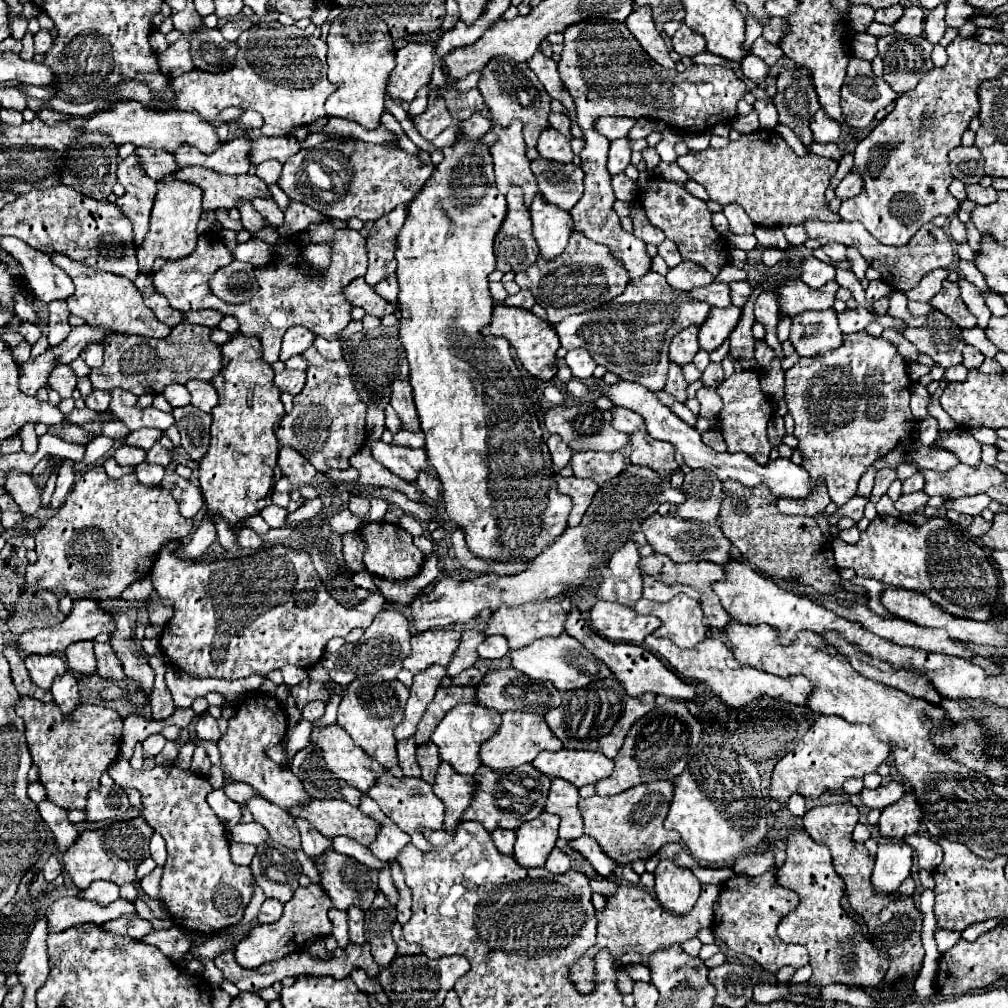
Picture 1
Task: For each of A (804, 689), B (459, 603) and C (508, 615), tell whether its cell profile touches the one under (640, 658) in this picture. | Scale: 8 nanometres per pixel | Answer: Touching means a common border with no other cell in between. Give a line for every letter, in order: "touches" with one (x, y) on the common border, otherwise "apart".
A: touches (669, 667)
B: touches (580, 610)
C: touches (564, 622)

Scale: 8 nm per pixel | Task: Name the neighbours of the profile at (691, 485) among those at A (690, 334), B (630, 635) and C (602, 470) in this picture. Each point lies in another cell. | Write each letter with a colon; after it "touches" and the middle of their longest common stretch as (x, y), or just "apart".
A: apart
B: apart
C: apart

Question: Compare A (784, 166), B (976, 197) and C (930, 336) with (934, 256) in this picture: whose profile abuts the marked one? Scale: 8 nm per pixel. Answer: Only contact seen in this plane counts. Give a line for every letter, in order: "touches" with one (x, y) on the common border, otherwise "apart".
A: touches (821, 219)
B: apart
C: apart

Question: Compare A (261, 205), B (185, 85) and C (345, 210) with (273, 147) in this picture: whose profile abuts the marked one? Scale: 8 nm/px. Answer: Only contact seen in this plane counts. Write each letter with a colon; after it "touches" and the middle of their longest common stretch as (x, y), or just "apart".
A: apart
B: touches (271, 136)
C: touches (291, 156)

